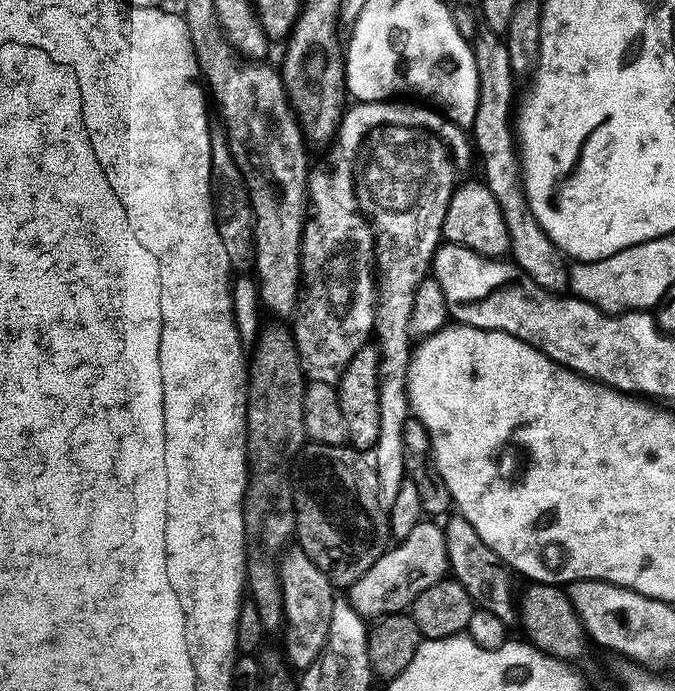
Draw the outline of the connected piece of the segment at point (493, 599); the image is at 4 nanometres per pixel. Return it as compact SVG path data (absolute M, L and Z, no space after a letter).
M452 515L447 517L448 524L443 525L451 575L463 586L466 594L470 594L476 608L490 610L490 614L502 618L504 624L515 625L518 620L518 588L516 592L512 569L501 556L490 550L490 546L486 546L486 542L482 542L478 530L474 530L474 526L470 526L464 516Z

